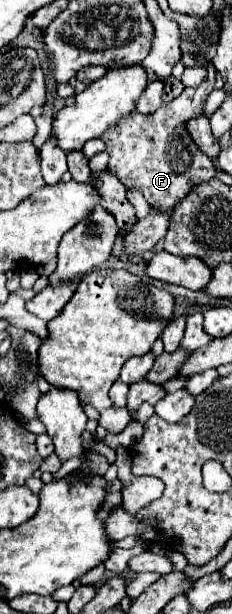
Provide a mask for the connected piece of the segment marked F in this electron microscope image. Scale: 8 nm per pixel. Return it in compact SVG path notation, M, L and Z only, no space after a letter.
M214 66L208 70L208 78L204 84L194 88L184 88L184 92L162 106L154 114L132 112L126 120L122 120L116 128L110 128L102 140L106 144L106 152L110 154L108 170L126 186L138 190L154 210L168 212L192 186L200 182L208 182L214 176L214 162L188 138L184 130L184 122L202 116L208 94L214 90Z

